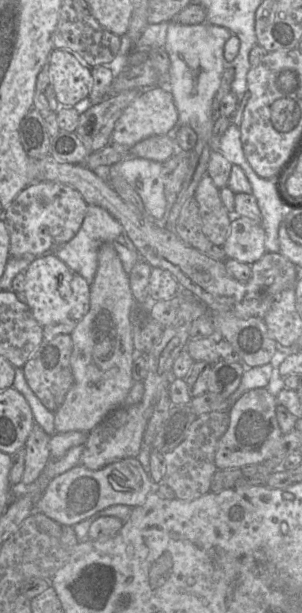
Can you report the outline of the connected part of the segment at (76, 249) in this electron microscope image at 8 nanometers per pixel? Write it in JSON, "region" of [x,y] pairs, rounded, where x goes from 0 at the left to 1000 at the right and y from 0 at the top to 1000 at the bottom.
{"region":[[[291,334],[275,364],[255,382],[199,405],[169,409],[169,413],[202,423],[242,445],[262,445],[278,452],[288,462],[301,465],[325,436],[325,411],[344,396],[374,400],[401,423],[411,440],[421,447],[430,447],[467,418],[401,364],[351,341],[321,334]]]}

